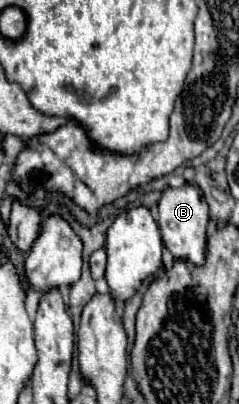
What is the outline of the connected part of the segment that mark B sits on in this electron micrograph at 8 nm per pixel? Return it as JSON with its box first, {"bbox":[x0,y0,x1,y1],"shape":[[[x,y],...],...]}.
{"bbox":[158,182,208,264],"shape":[[[186,182],[180,188],[164,188],[162,198],[158,202],[158,226],[162,232],[164,246],[172,252],[174,258],[186,258],[194,264],[204,262],[204,248],[206,248],[206,226],[208,226],[208,204],[202,198],[198,184]]]}

